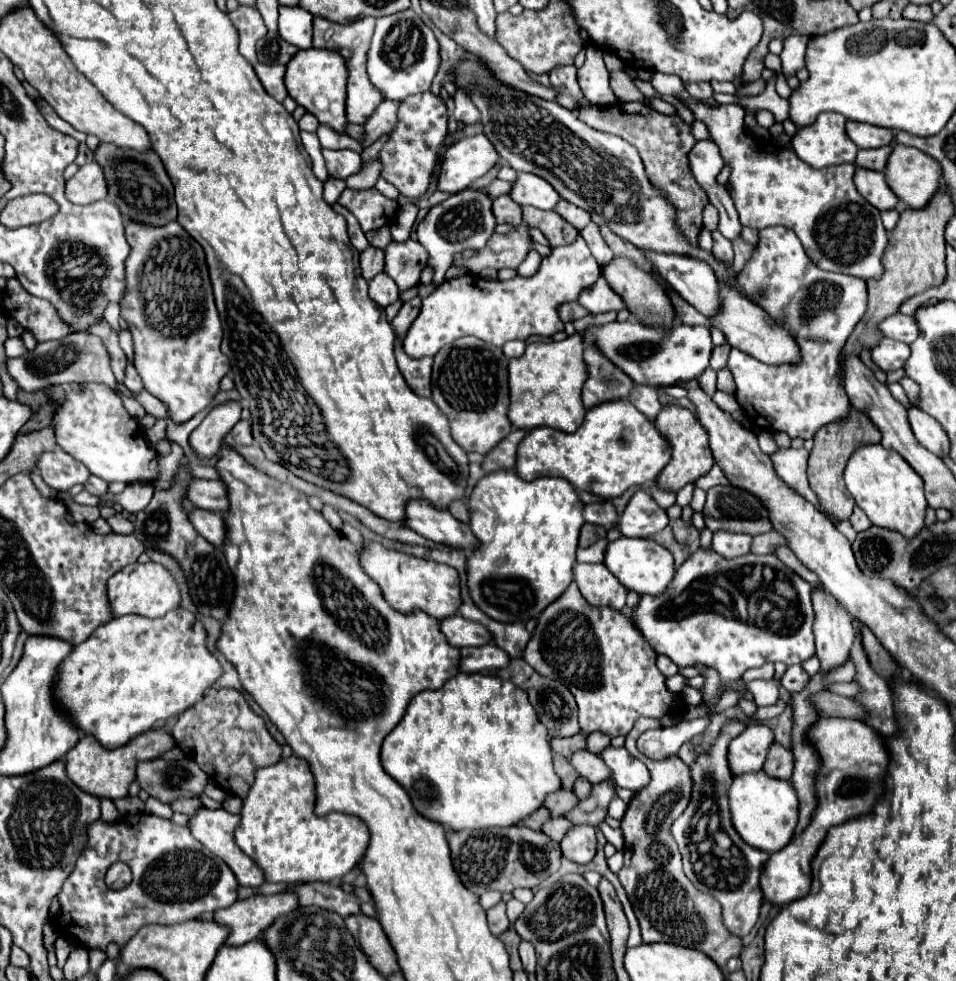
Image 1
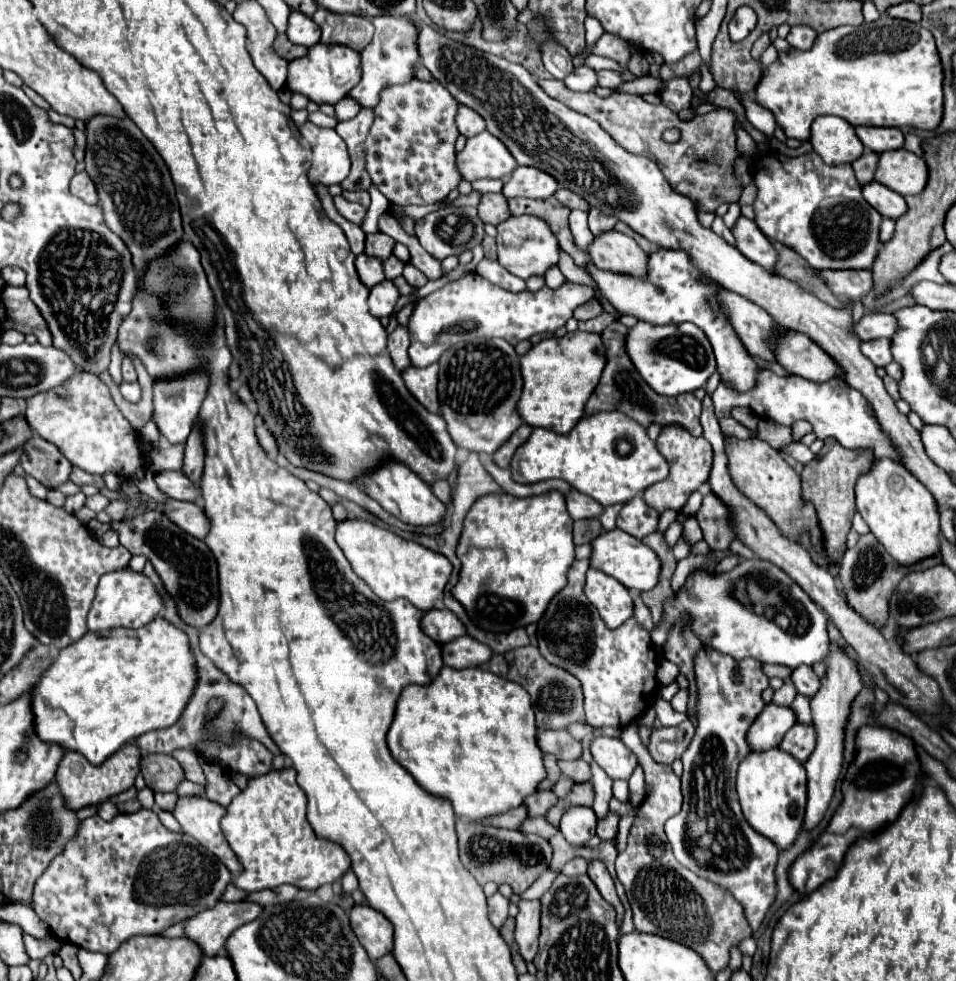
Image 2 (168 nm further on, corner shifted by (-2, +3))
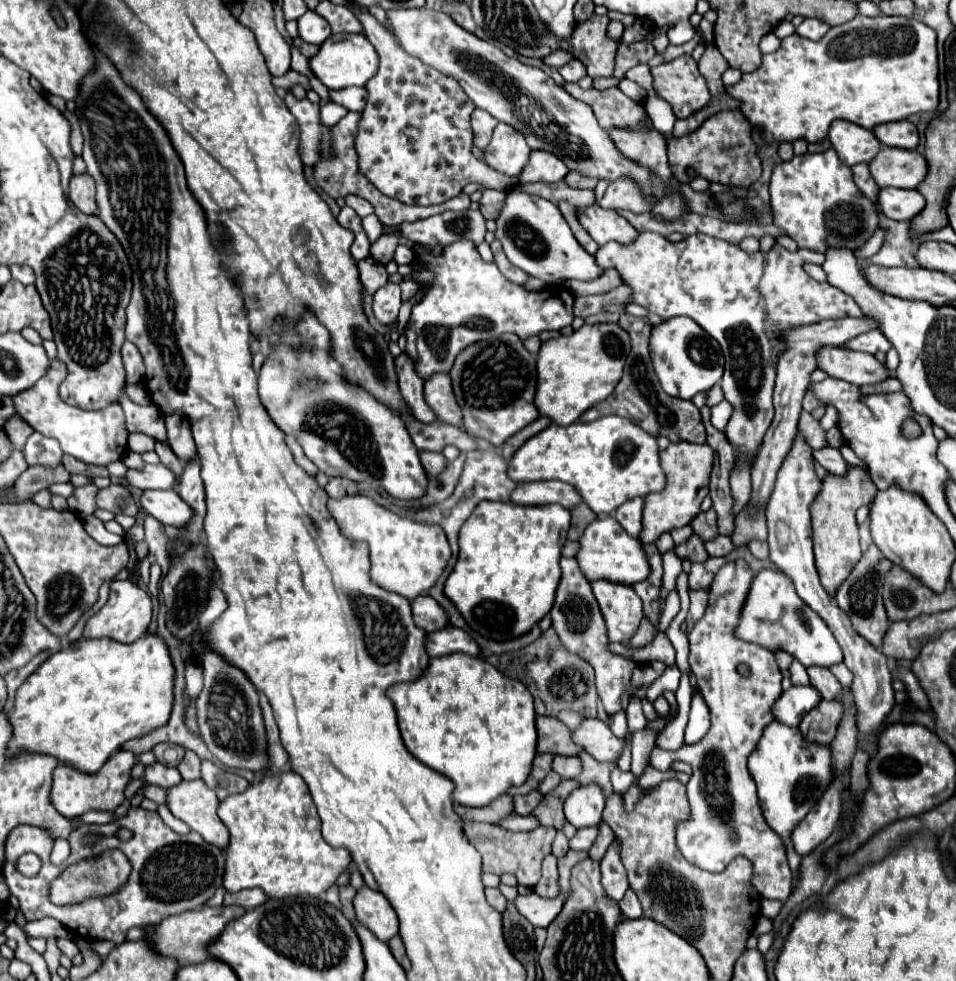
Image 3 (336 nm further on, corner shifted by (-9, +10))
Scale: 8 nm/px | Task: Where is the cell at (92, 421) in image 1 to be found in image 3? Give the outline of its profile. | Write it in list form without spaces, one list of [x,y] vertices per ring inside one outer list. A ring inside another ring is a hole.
[[[53,360],[49,372],[33,388],[13,396],[15,410],[33,430],[41,432],[43,436],[57,438],[61,444],[61,450],[65,454],[75,456],[81,462],[107,466],[115,460],[121,460],[127,450],[127,436],[129,436],[121,406],[109,404],[103,410],[71,408],[59,396],[59,384],[65,380],[65,376],[67,376],[67,366],[61,360]]]

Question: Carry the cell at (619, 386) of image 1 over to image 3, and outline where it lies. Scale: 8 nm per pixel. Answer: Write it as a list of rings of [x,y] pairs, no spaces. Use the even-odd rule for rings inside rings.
[[[623,312],[619,318],[619,324],[631,336],[631,352],[629,352],[625,368],[623,368],[623,378],[609,398],[605,398],[599,404],[595,404],[593,408],[589,408],[579,420],[593,422],[601,416],[617,414],[617,416],[633,420],[635,424],[639,424],[645,432],[649,432],[653,436],[659,436],[659,434],[667,436],[671,442],[677,442],[677,440],[705,442],[705,426],[703,426],[699,408],[691,400],[677,400],[677,398],[665,394],[663,388],[659,386],[659,380],[653,372],[651,358],[649,358],[649,334],[653,328],[651,322],[647,318],[635,318],[635,316]]]

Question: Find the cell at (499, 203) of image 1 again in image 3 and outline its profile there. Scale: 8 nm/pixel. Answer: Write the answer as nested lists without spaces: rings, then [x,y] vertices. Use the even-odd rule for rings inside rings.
[[[485,190],[479,200],[479,210],[487,220],[495,220],[497,212],[501,212],[501,204],[505,202],[505,192]]]

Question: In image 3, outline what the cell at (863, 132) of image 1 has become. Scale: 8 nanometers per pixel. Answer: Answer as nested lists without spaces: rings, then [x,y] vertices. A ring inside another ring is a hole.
[[[909,120],[879,124],[877,128],[873,128],[873,134],[877,136],[877,140],[881,140],[883,146],[899,146],[899,148],[915,150],[919,144],[917,128]]]

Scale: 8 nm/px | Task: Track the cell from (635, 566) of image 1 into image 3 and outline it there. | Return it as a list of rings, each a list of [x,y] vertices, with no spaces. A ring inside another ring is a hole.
[[[613,516],[591,522],[579,542],[581,542],[581,550],[577,554],[577,560],[589,580],[605,578],[611,582],[635,584],[649,578],[651,564],[647,560],[647,552],[641,540],[633,540],[633,536],[629,536]]]

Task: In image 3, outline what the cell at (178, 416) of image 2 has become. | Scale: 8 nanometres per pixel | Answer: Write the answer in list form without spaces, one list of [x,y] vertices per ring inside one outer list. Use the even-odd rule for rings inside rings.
[[[169,412],[165,416],[165,426],[167,426],[167,442],[171,450],[181,458],[181,460],[191,460],[197,456],[193,436],[189,432],[189,420],[181,416],[181,412]]]

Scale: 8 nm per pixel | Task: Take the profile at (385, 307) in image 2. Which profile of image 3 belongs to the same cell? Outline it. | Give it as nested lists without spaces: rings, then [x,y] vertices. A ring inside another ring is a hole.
[[[387,282],[373,294],[373,314],[381,324],[393,324],[401,306],[399,284]]]

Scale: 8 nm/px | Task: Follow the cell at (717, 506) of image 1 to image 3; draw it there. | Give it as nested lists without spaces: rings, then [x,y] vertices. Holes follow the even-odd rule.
[[[709,508],[707,512],[699,512],[693,520],[691,520],[693,532],[699,534],[705,542],[713,540],[717,536],[717,514],[713,512],[713,508]]]

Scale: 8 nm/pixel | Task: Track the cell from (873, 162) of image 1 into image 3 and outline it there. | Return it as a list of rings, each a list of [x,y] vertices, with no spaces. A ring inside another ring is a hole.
[[[857,164],[857,166],[853,166],[851,170],[853,170],[853,178],[855,178],[855,184],[859,186],[859,190],[861,190],[867,198],[877,200],[879,188],[877,188],[875,180],[869,176],[869,164]]]

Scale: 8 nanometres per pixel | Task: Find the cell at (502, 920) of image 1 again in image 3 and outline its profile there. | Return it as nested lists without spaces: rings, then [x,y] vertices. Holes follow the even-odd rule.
[[[485,888],[485,894],[487,894],[487,902],[489,902],[495,910],[505,912],[505,908],[507,908],[507,900],[505,900],[505,896],[501,894],[499,888]]]

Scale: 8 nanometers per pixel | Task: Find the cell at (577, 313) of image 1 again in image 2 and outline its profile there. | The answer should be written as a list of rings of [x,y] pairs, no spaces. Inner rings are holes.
[[[590,299],[588,303],[580,305],[580,307],[574,311],[574,317],[576,317],[578,321],[586,321],[586,319],[598,317],[602,311],[604,311],[604,309],[602,309],[602,305],[600,305],[596,299]]]

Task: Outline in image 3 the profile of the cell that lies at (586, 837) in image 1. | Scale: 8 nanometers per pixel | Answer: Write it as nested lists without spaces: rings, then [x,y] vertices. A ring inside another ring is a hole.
[[[589,784],[573,790],[569,798],[565,800],[565,818],[575,828],[587,828],[587,826],[599,826],[603,822],[601,812],[605,808],[605,798],[599,786]]]

